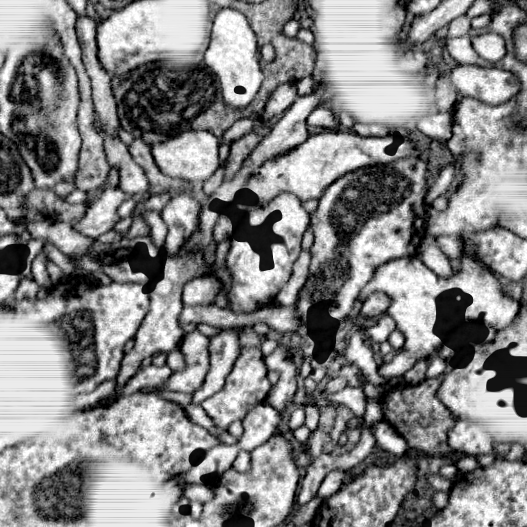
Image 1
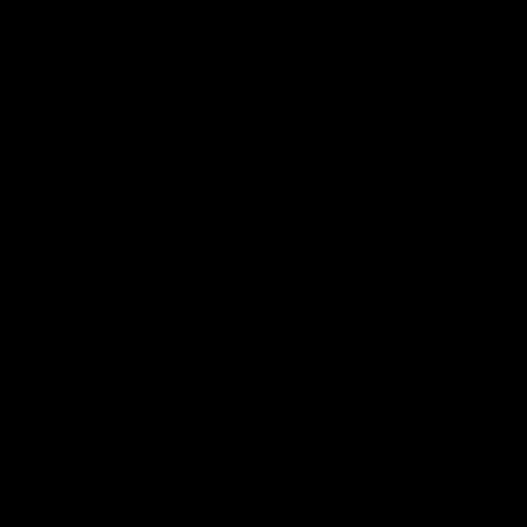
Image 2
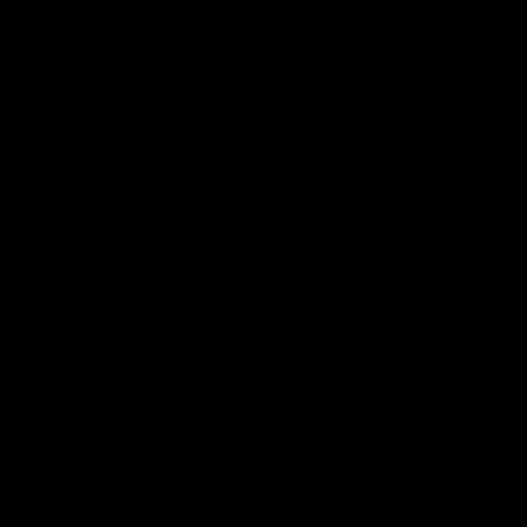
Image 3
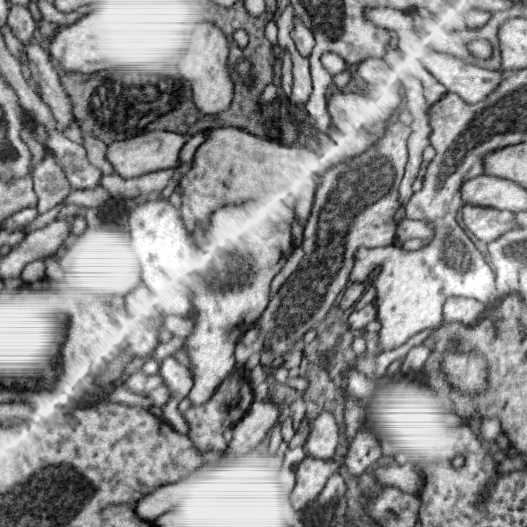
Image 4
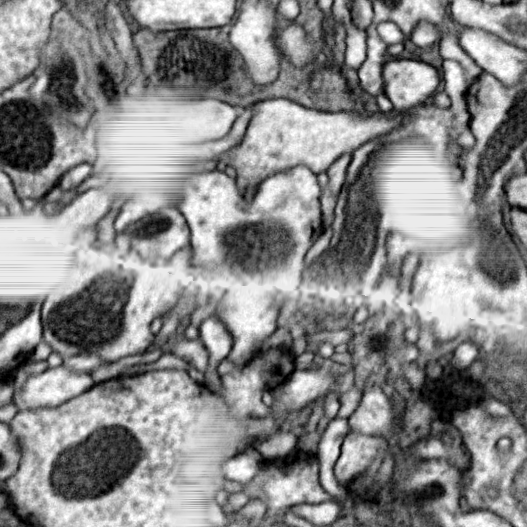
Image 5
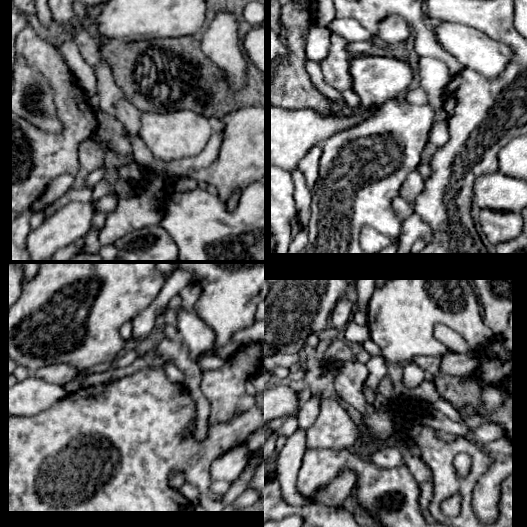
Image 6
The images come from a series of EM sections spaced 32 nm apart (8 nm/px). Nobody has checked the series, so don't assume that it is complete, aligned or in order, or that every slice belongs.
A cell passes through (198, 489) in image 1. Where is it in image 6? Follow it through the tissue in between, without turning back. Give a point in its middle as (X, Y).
(229, 465)

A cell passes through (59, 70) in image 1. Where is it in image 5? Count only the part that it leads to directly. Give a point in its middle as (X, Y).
(62, 73)

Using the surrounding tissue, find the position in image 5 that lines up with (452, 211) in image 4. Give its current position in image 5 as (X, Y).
(498, 212)

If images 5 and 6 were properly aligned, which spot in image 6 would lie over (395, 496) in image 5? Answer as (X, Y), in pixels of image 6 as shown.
(360, 502)

